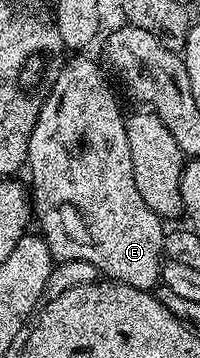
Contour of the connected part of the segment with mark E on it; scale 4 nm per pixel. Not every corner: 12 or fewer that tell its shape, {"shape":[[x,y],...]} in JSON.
{"shape":[[66,59],[29,139],[54,261],[158,287],[139,195],[100,68]]}

